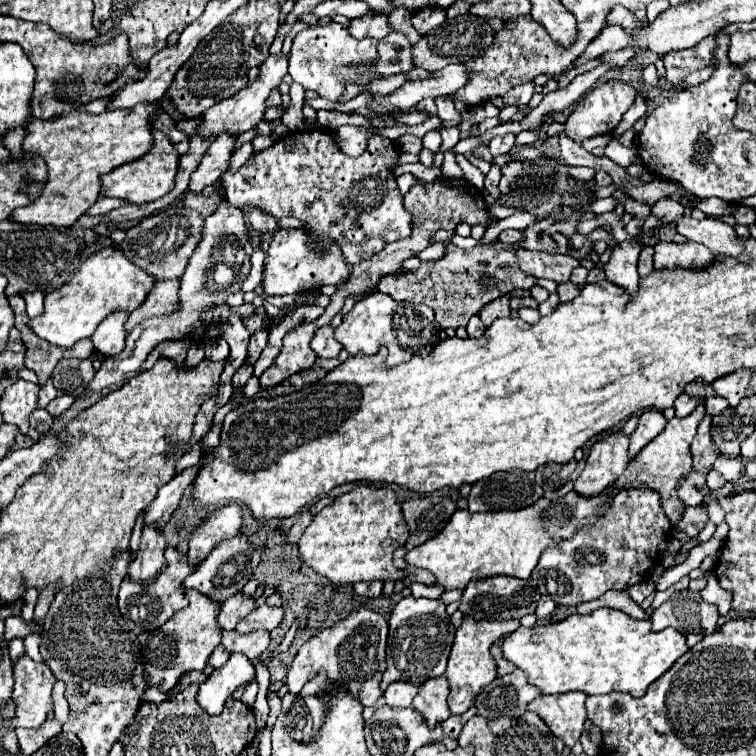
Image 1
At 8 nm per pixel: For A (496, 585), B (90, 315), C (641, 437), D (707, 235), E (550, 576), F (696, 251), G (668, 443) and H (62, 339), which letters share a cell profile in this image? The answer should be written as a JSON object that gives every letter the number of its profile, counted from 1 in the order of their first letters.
{"A":1,"B":2,"C":3,"D":4,"E":5,"F":6,"G":7,"H":2}

